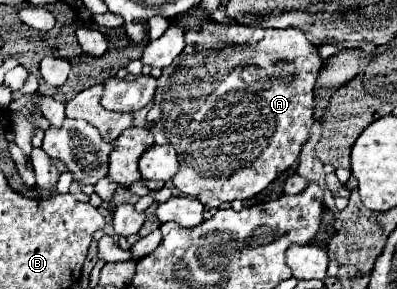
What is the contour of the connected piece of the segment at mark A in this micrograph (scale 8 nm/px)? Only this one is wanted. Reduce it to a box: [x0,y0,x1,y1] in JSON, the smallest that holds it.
[147,19,323,209]

